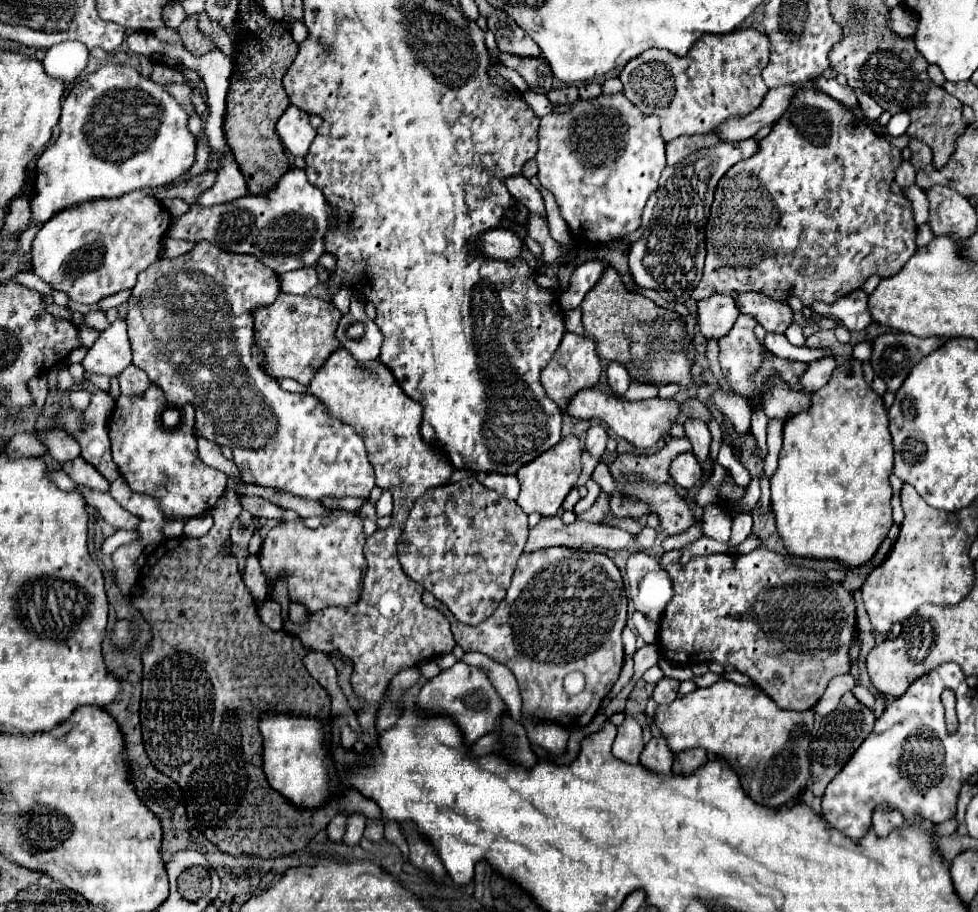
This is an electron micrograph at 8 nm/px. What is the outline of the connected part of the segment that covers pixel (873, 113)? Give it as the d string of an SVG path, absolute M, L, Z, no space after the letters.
M855 91L857 93L857 99L859 99L859 107L863 109L863 113L865 113L865 117L867 119L871 119L871 121L877 121L879 119L879 115L883 113L883 109L869 97L869 95L865 95L865 93L861 93L861 91Z

